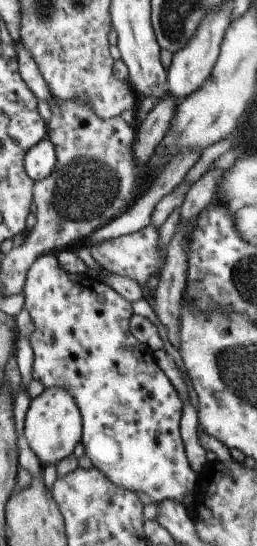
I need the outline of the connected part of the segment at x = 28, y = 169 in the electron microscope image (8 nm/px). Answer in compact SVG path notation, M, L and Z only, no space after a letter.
M45 139L25 155L23 168L26 175L36 182L48 179L48 176L55 172L57 163L54 144L49 139Z

